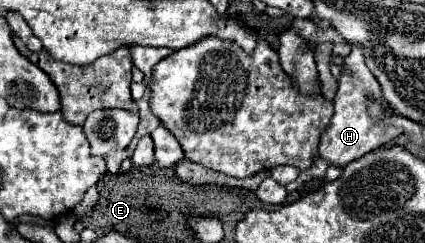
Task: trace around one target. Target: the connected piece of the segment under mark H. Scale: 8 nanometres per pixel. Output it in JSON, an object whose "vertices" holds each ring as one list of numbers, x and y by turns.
{"vertices":[[352,46,350,56,344,58,344,70,338,78,338,92,334,98,334,116,332,116,330,124,326,126,322,140,320,140,318,150,320,150,322,160,328,160,334,166,346,166,346,164,362,158,370,150,378,148,380,144,402,134,402,130,398,130,386,122,374,122,368,114,368,106,366,106,368,100,386,102,382,96,378,80,374,78,374,74,364,64,362,50,358,46]]}

